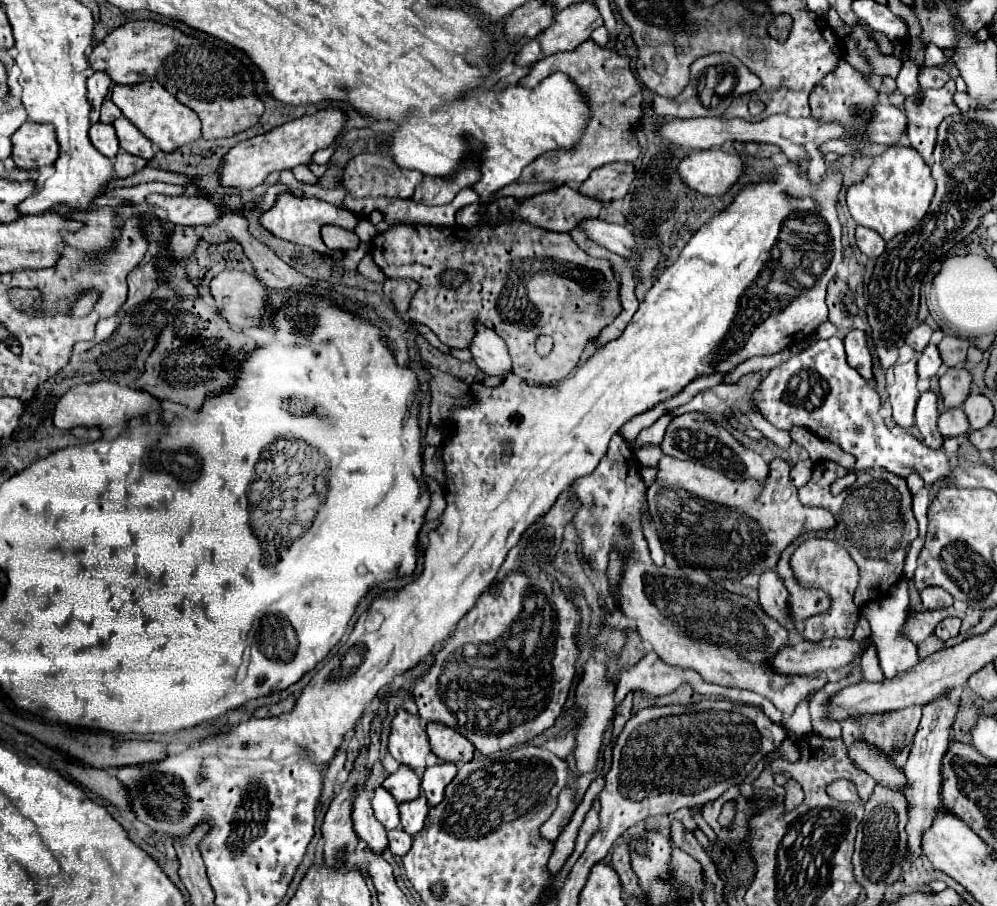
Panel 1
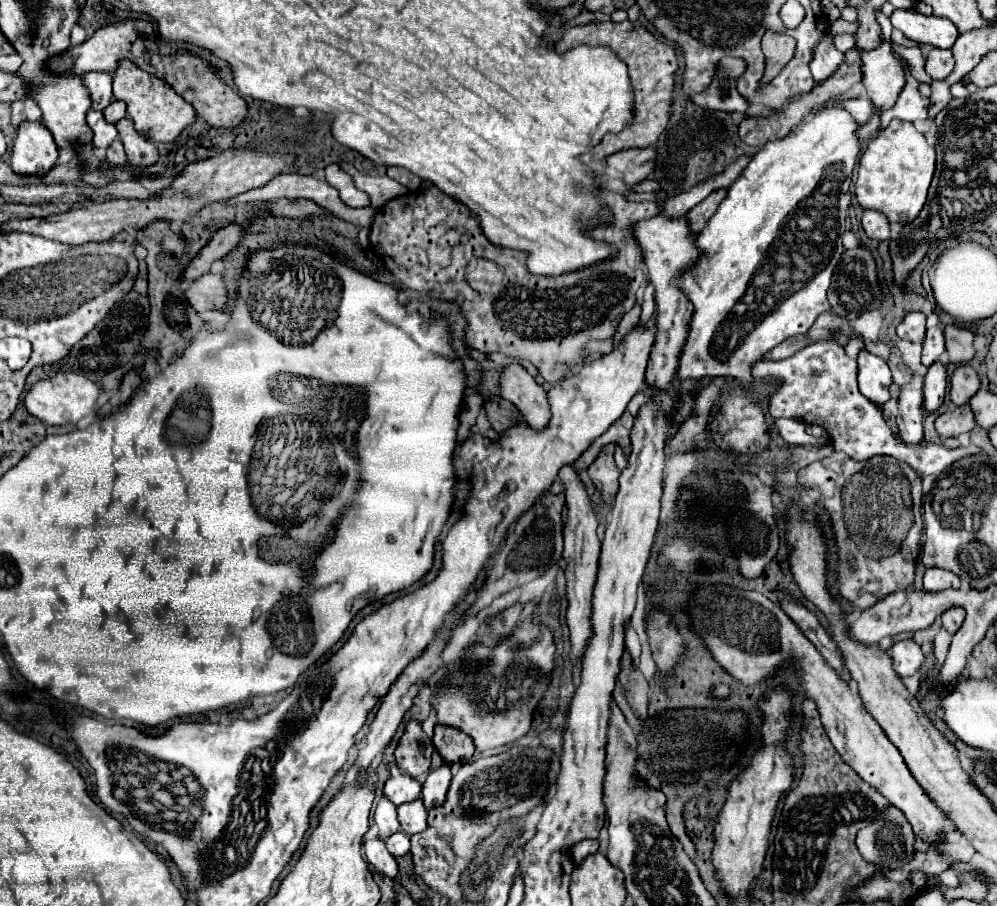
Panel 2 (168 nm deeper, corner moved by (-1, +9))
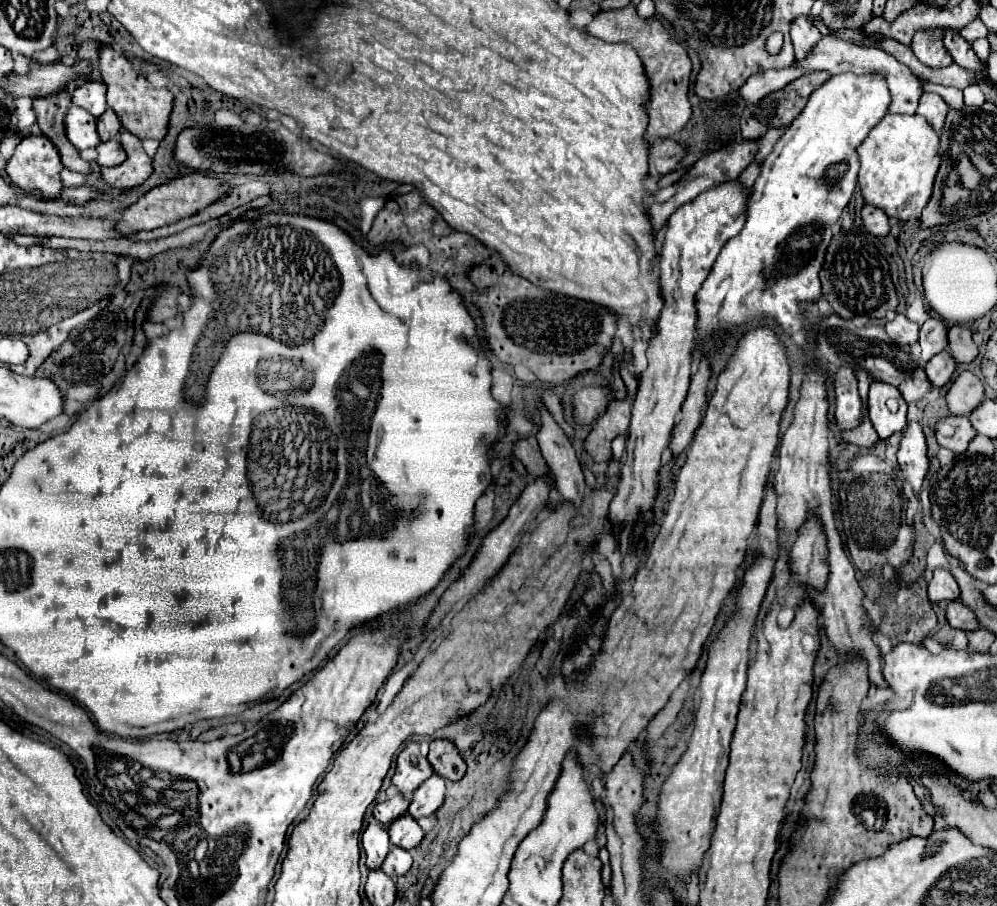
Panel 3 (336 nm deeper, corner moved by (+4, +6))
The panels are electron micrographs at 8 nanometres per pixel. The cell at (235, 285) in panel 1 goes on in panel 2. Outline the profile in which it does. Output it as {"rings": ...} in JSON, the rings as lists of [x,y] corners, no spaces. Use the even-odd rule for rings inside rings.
{"rings":[[[208,272],[200,282],[186,290],[188,302],[198,310],[226,310],[228,308],[228,290],[222,274]]]}

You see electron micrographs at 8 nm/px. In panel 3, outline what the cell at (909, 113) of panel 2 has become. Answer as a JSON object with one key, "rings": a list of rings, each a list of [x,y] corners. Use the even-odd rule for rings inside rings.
{"rings":[[[923,93],[919,107],[917,107],[917,115],[923,115],[937,131],[943,129],[947,111],[949,111],[949,107],[937,93]]]}

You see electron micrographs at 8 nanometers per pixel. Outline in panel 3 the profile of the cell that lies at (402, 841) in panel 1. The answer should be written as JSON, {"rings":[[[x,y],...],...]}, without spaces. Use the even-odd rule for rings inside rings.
{"rings":[[[391,847],[391,851],[389,851],[389,855],[387,855],[387,859],[385,859],[385,863],[383,863],[381,869],[389,877],[401,877],[401,875],[405,875],[411,869],[411,863],[413,863],[413,859],[411,859],[409,851]]]}

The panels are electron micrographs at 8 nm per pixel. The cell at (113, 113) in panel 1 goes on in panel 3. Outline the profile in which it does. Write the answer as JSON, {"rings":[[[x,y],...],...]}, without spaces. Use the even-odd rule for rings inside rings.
{"rings":[[[107,109],[99,119],[97,119],[97,133],[101,137],[101,141],[109,141],[111,137],[115,137],[121,131],[121,121],[115,115],[113,109]]]}

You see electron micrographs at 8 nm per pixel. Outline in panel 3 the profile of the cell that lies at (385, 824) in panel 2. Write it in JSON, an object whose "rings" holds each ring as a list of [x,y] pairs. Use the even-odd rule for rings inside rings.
{"rings":[[[371,821],[363,833],[363,847],[367,853],[367,867],[369,869],[379,869],[381,863],[385,861],[387,853],[391,851],[391,841],[387,835],[387,829],[379,825],[377,821]]]}

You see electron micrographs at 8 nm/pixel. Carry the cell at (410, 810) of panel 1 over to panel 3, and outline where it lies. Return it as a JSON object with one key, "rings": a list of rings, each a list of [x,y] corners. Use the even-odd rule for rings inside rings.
{"rings":[[[405,813],[405,817],[399,817],[391,827],[389,827],[389,837],[391,837],[391,843],[395,847],[401,847],[401,849],[415,849],[421,845],[425,833],[423,829],[417,825],[417,821]]]}

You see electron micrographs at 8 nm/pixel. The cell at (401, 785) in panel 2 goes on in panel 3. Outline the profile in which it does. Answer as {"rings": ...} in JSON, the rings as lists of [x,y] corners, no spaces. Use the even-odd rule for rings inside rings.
{"rings":[[[395,795],[391,799],[377,803],[373,809],[373,815],[375,815],[377,823],[381,823],[383,827],[389,827],[395,819],[399,819],[407,813],[407,807],[409,807],[409,799],[403,795]]]}

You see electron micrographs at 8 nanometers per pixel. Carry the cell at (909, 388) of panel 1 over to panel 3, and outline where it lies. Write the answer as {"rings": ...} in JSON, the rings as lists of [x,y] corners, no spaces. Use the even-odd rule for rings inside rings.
{"rings":[[[909,423],[901,437],[901,449],[897,451],[899,467],[911,485],[913,493],[917,495],[921,489],[921,483],[929,471],[929,457],[927,457],[927,445],[925,435],[921,431],[919,423]]]}

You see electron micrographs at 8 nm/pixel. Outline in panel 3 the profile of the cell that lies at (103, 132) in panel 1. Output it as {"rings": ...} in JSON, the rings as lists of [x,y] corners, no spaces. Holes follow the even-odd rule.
{"rings":[[[71,107],[65,115],[65,133],[71,145],[77,149],[87,149],[87,147],[97,147],[99,145],[99,135],[95,129],[95,117],[79,107]]]}

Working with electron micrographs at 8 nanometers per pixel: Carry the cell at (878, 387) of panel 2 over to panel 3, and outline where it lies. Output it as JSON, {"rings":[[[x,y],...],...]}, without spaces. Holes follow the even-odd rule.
{"rings":[[[873,381],[869,389],[869,417],[879,439],[889,439],[907,427],[907,403],[895,387]]]}

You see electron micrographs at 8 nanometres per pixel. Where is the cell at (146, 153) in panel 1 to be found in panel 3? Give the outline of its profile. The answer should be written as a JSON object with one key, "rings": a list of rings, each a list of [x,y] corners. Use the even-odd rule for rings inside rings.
{"rings":[[[121,129],[121,141],[127,151],[127,159],[119,167],[111,167],[111,169],[101,167],[101,179],[107,185],[125,191],[143,185],[153,173],[153,165],[151,165],[151,157],[143,151],[141,141],[135,135]]]}

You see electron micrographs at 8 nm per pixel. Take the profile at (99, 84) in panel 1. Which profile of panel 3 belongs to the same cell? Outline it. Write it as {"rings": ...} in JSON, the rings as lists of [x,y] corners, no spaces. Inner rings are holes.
{"rings":[[[87,81],[83,87],[73,91],[73,105],[89,111],[93,117],[99,117],[105,109],[105,85],[101,81]]]}

